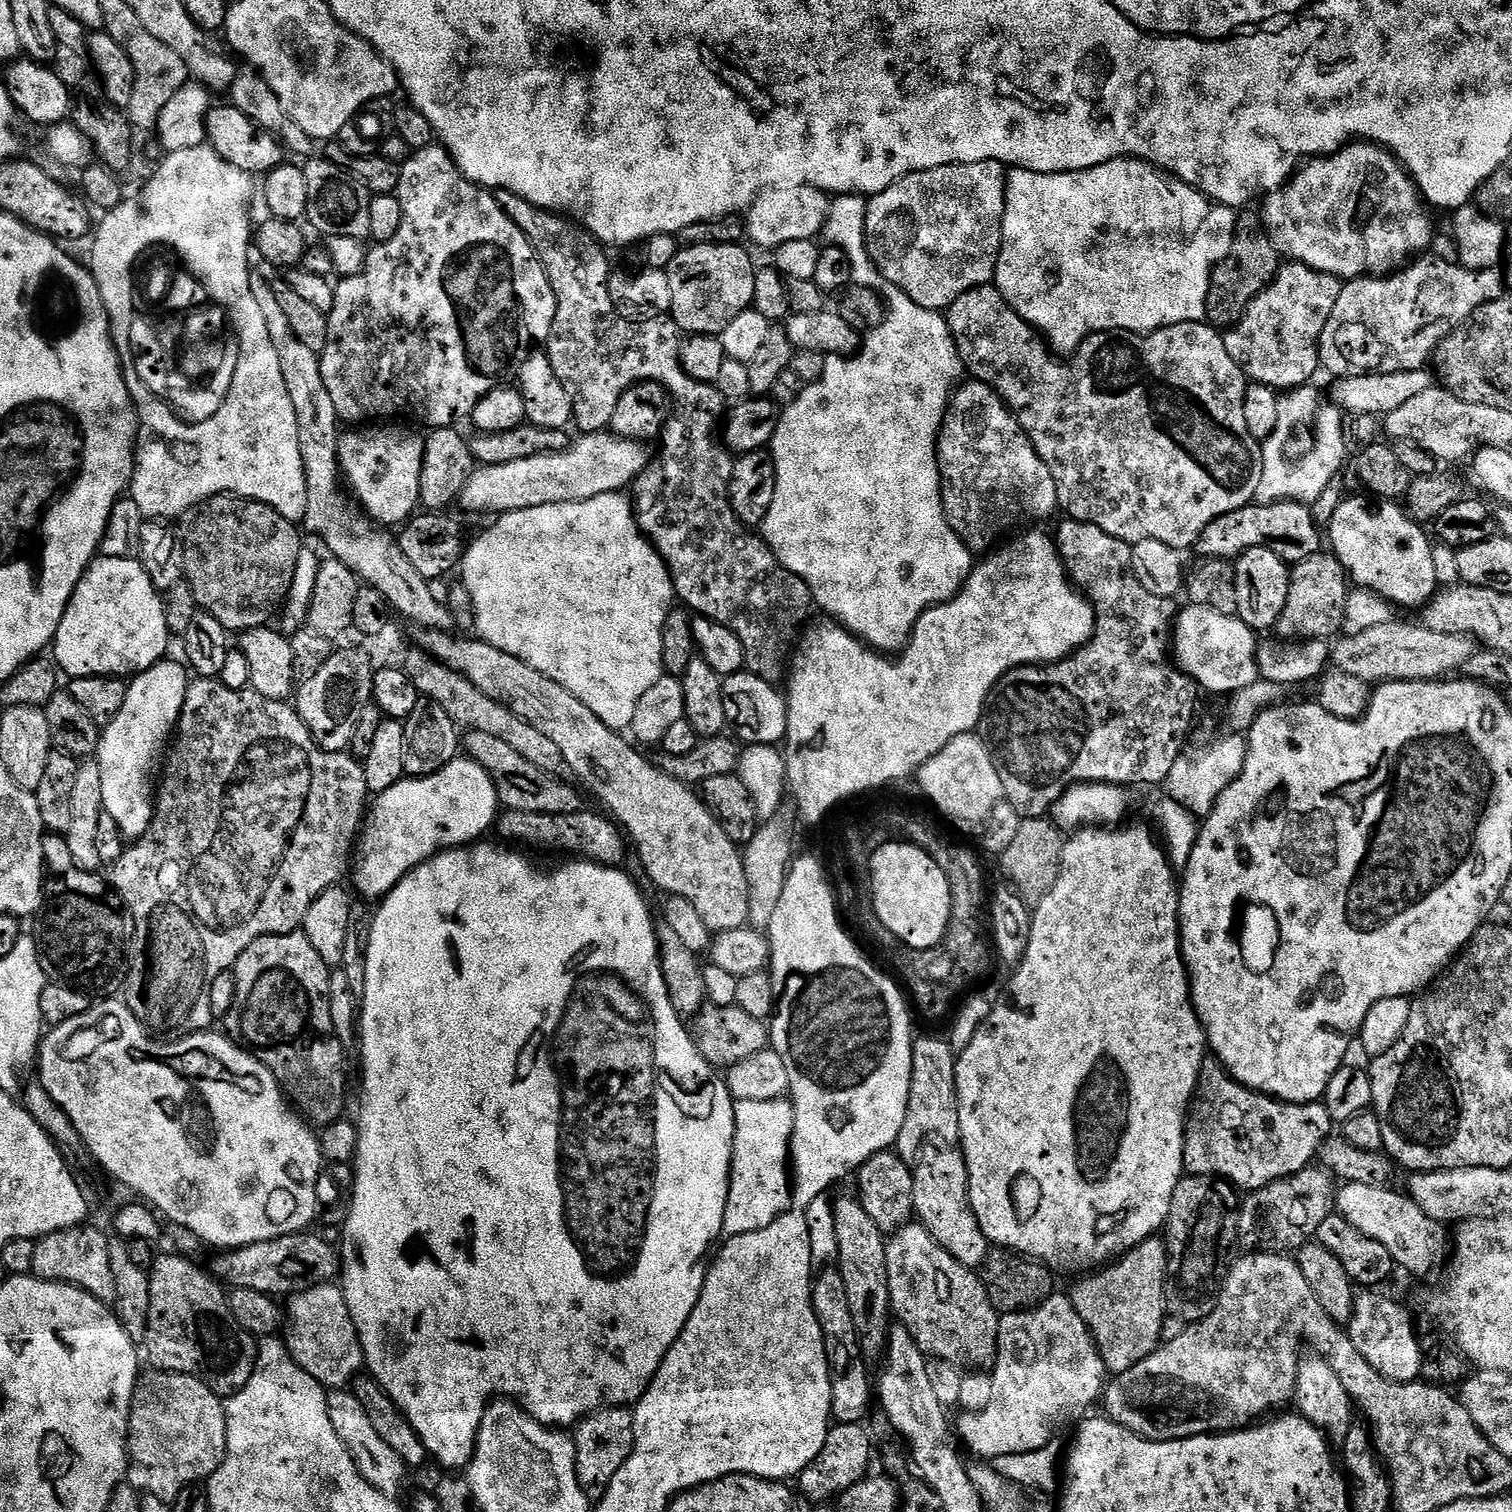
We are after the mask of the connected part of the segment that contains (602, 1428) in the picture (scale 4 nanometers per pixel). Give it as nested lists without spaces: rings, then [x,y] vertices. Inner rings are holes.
[[[600,1408],[584,1417],[574,1428],[576,1441],[576,1473],[578,1482],[584,1493],[590,1498],[599,1498],[610,1486],[614,1474],[622,1470],[622,1466],[630,1458],[632,1447],[636,1441],[634,1434],[633,1409],[623,1408]]]

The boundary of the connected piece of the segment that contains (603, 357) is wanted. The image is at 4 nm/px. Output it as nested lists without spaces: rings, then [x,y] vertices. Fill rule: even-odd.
[[[496,192],[496,200],[502,206],[502,210],[507,216],[516,223],[522,230],[522,234],[526,234],[526,238],[532,243],[532,249],[536,252],[536,257],[542,262],[542,266],[546,270],[546,274],[550,278],[550,286],[554,290],[554,298],[556,299],[556,317],[554,318],[554,326],[550,330],[546,341],[546,351],[550,358],[550,366],[554,370],[554,374],[558,374],[558,378],[562,383],[568,385],[568,393],[572,396],[572,419],[575,427],[580,427],[581,433],[587,434],[590,432],[605,431],[611,425],[612,411],[614,406],[618,406],[618,398],[622,398],[622,394],[627,388],[634,387],[635,384],[641,384],[647,380],[654,381],[655,384],[661,384],[665,392],[668,394],[670,401],[670,411],[668,419],[664,421],[664,431],[662,439],[659,441],[660,453],[655,453],[654,459],[645,468],[641,476],[636,477],[630,488],[630,499],[634,505],[636,513],[636,524],[640,531],[647,536],[648,541],[656,548],[656,553],[664,560],[664,565],[667,566],[668,572],[672,576],[672,586],[675,595],[678,597],[679,603],[685,609],[691,610],[696,616],[705,616],[708,620],[718,622],[722,626],[726,626],[730,630],[734,630],[734,634],[738,634],[738,642],[742,642],[742,650],[744,651],[744,662],[747,671],[752,672],[758,678],[762,678],[770,685],[776,686],[785,679],[786,673],[790,668],[790,657],[793,655],[794,649],[798,643],[798,637],[801,635],[802,629],[809,623],[808,615],[814,612],[814,601],[812,591],[806,586],[806,582],[802,578],[798,578],[790,570],[786,570],[779,562],[773,563],[772,568],[772,588],[764,588],[764,552],[766,556],[766,545],[763,535],[756,536],[749,525],[743,524],[741,520],[734,514],[732,503],[728,497],[728,483],[732,477],[733,457],[730,455],[728,448],[725,447],[719,439],[712,437],[712,431],[716,428],[716,419],[721,419],[720,404],[722,405],[721,394],[715,386],[710,386],[706,382],[698,382],[694,378],[690,378],[686,374],[684,367],[680,365],[680,341],[681,333],[678,331],[676,324],[667,315],[657,314],[651,320],[641,320],[637,322],[635,319],[621,316],[618,311],[617,301],[614,299],[613,289],[608,289],[608,256],[605,245],[601,244],[591,232],[585,230],[581,225],[573,222],[571,219],[565,218],[563,215],[549,212],[546,208],[534,206],[526,198],[522,198],[513,192]]]

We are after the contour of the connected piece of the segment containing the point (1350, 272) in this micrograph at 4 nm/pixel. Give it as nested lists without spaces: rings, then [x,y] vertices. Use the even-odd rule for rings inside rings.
[[[1353,142],[1331,156],[1309,159],[1282,190],[1271,193],[1269,200],[1272,201],[1262,211],[1262,219],[1281,257],[1339,276],[1344,282],[1397,271],[1409,258],[1431,249],[1432,220],[1424,213],[1422,197],[1403,164],[1379,144]]]

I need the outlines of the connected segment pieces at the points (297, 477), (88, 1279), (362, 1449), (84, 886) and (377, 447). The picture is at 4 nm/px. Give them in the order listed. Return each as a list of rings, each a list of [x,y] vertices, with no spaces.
[[[207,143],[192,149],[169,152],[163,158],[165,160],[157,166],[156,173],[152,176],[152,184],[141,190],[137,200],[126,198],[117,208],[107,209],[101,215],[104,217],[101,218],[100,225],[95,225],[94,235],[91,237],[90,271],[96,279],[108,311],[108,320],[112,324],[112,341],[116,346],[122,346],[126,344],[126,336],[130,336],[130,290],[136,290],[136,278],[130,284],[134,258],[140,252],[154,252],[152,246],[160,246],[160,242],[168,242],[176,244],[176,248],[186,254],[188,264],[204,280],[210,294],[230,310],[234,324],[242,328],[242,346],[236,348],[236,368],[218,408],[204,420],[188,420],[178,408],[178,394],[186,396],[194,392],[208,392],[208,388],[184,388],[180,358],[174,360],[168,368],[170,388],[164,402],[158,400],[156,394],[150,394],[146,384],[138,384],[142,380],[124,380],[132,396],[132,407],[136,409],[138,421],[136,468],[132,472],[130,497],[138,504],[138,510],[145,521],[160,522],[165,519],[163,510],[156,508],[156,424],[164,423],[164,429],[160,432],[160,440],[164,443],[160,448],[164,455],[164,500],[172,507],[173,517],[185,516],[196,504],[209,500],[211,496],[227,494],[243,496],[245,500],[257,500],[259,504],[275,508],[287,520],[303,521],[306,514],[306,474],[302,466],[302,450],[298,450],[298,418],[294,418],[294,402],[290,402],[290,390],[286,390],[274,342],[270,342],[266,321],[251,293],[253,273],[248,270],[248,248],[250,252],[250,245],[254,240],[254,223],[248,217],[248,207],[252,204],[253,173],[238,170],[238,166],[223,160]]]
[[[81,1226],[67,1228],[49,1236],[41,1236],[36,1240],[34,1250],[34,1266],[31,1275],[38,1280],[53,1280],[59,1284],[72,1284],[103,1304],[115,1305],[114,1270],[110,1270],[109,1237],[103,1236],[96,1228]]]
[[[332,1390],[328,1392],[328,1413],[330,1422],[334,1422],[338,1438],[342,1438],[348,1453],[354,1458],[358,1470],[367,1478],[370,1486],[378,1489],[383,1496],[399,1497],[406,1475],[404,1463],[402,1458],[398,1458],[398,1454],[394,1454],[394,1450],[390,1450],[387,1442],[378,1438],[378,1430],[374,1430],[370,1417],[366,1414],[366,1406],[362,1406],[362,1402],[358,1402],[358,1398],[350,1390]]]
[[[45,835],[44,863],[51,879],[52,876],[56,879],[56,884],[60,889],[57,890],[56,896],[49,895],[47,897],[38,916],[38,921],[40,920],[38,943],[42,970],[45,971],[49,981],[67,984],[69,988],[78,988],[85,994],[91,994],[93,997],[96,995],[96,998],[115,997],[127,985],[128,966],[132,963],[132,954],[136,943],[135,931],[127,929],[124,925],[124,915],[122,914],[124,901],[120,899],[119,895],[110,891],[105,877],[103,880],[100,877],[102,875],[88,872],[76,864],[75,858],[70,852],[70,846],[63,835]]]
[[[392,422],[383,426],[357,428],[360,428],[357,432],[343,433],[338,442],[343,479],[354,500],[356,495],[355,503],[363,509],[369,520],[380,526],[403,525],[420,504],[425,437],[411,432],[408,429],[411,427],[397,426]]]

